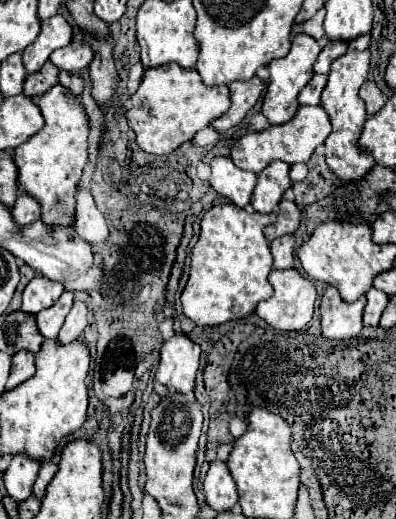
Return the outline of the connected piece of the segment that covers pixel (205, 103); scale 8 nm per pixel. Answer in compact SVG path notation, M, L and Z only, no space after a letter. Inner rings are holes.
M164 64L160 68L148 68L144 72L140 88L132 94L132 108L126 112L128 126L136 132L136 142L144 152L170 154L180 144L194 138L194 134L206 128L212 120L222 116L230 108L228 86L206 86L200 74L178 64Z

